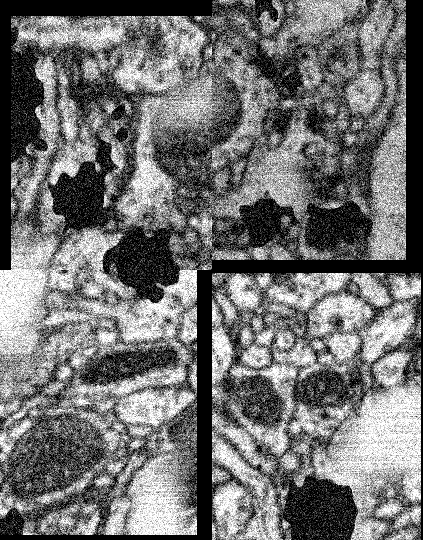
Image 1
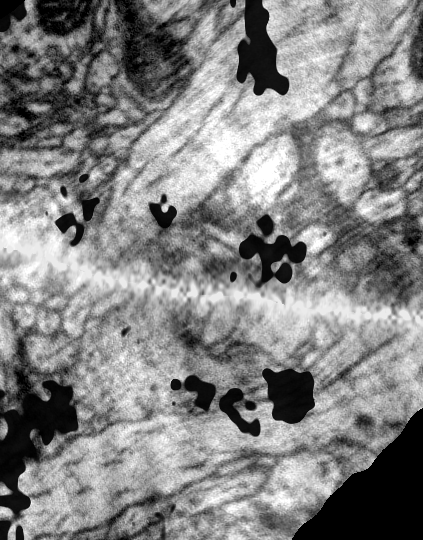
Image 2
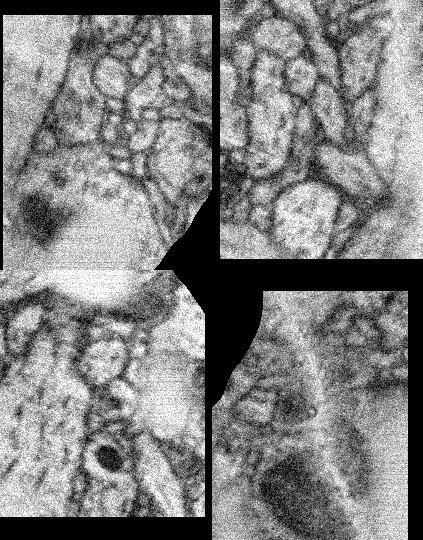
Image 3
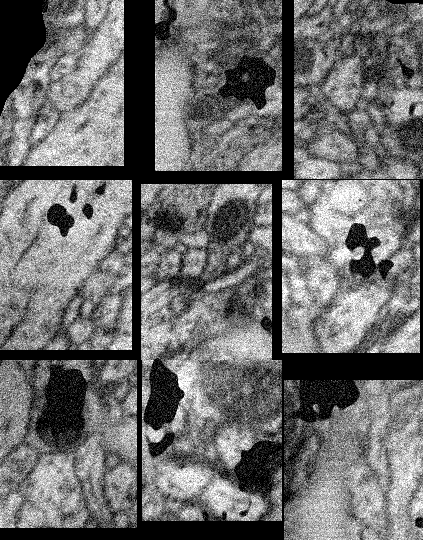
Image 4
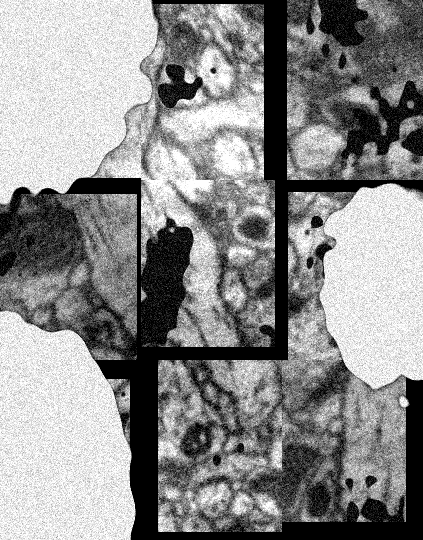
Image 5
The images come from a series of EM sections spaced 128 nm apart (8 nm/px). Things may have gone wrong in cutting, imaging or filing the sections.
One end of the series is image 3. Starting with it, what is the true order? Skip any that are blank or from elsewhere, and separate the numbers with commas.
3, 5, 2, 4, 1

